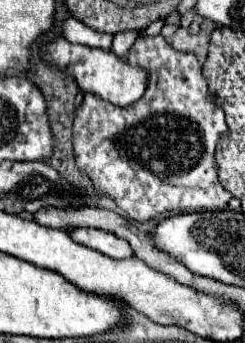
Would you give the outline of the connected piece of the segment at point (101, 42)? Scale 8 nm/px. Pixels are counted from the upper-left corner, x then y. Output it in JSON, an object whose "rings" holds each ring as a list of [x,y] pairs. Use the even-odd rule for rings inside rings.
{"rings":[[[68,17],[64,23],[62,23],[62,33],[64,37],[70,41],[70,43],[80,43],[80,45],[86,45],[86,47],[98,47],[98,49],[110,49],[112,45],[112,35],[106,35],[106,33],[98,33],[86,25],[82,25],[78,19],[74,17]]]}

